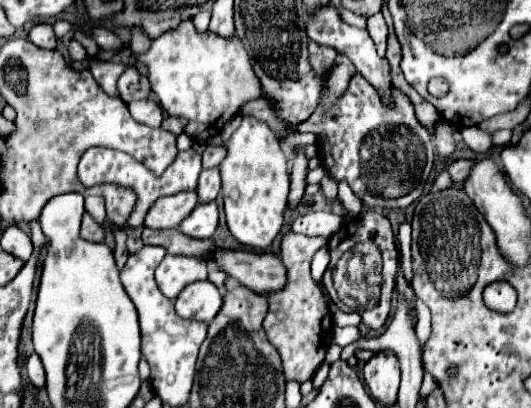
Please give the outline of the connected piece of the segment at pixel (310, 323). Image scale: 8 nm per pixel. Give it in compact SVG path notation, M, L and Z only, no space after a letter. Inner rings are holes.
M290 231L282 237L280 257L288 269L288 283L282 291L276 291L274 295L270 295L270 309L264 319L264 329L266 329L270 343L282 355L286 379L296 379L296 381L312 379L316 369L322 365L328 345L330 345L332 317L330 317L330 311L328 311L328 305L324 301L320 287L316 285L316 281L310 275L312 255L322 245L326 245L324 237L294 235Z

